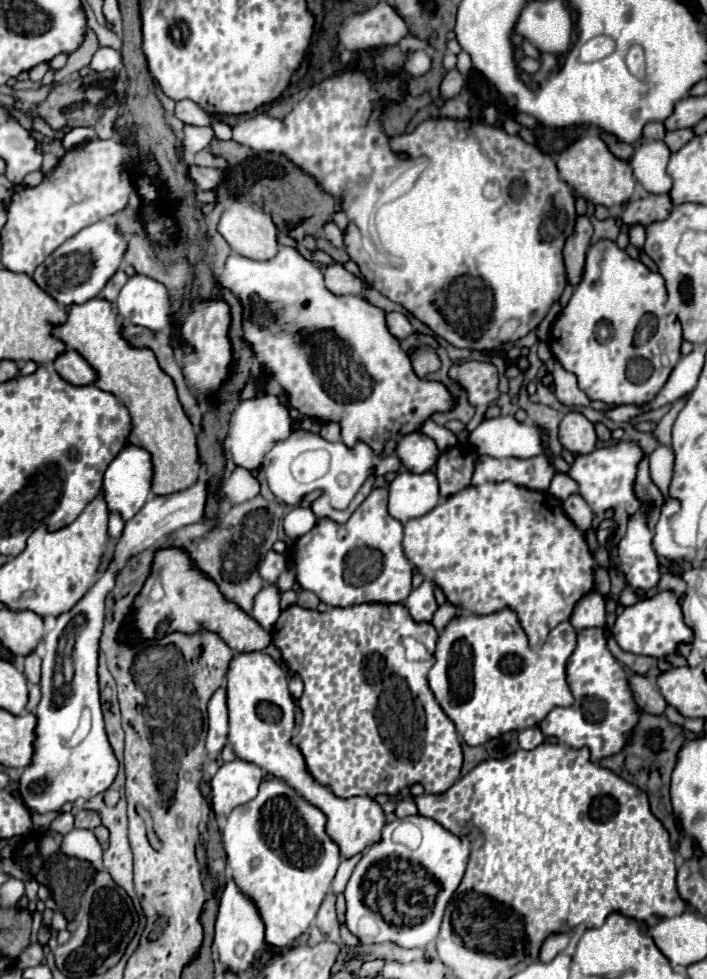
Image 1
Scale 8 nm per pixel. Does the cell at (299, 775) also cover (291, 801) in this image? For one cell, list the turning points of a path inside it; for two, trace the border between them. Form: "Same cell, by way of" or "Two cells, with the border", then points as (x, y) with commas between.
Two cells, with the border (269, 777), (282, 780), (285, 784), (291, 786), (293, 790), (296, 790), (301, 798), (319, 808), (327, 817), (324, 827), (331, 839)

